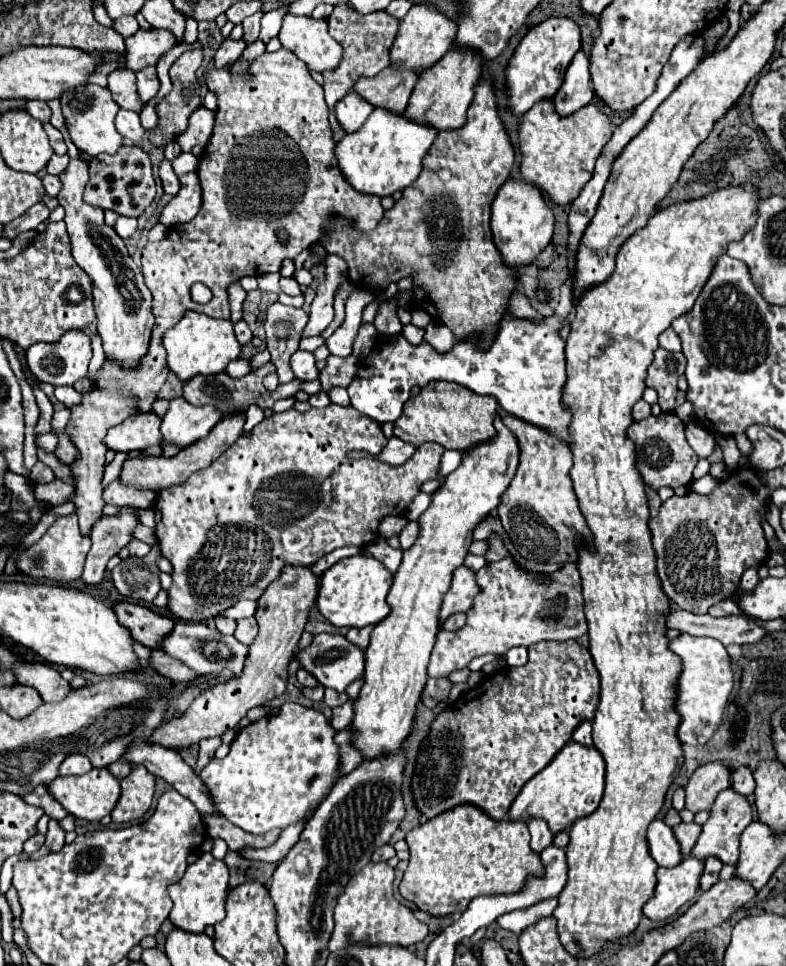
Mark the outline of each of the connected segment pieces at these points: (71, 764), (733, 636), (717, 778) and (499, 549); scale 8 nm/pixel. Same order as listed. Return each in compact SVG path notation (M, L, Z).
M74 753L74 755L68 755L60 765L60 775L82 775L82 773L88 773L90 769L92 769L90 759L86 755Z
M678 607L672 609L668 617L670 629L680 629L682 633L714 637L722 645L730 643L756 643L764 637L764 629L746 617L712 617L712 615L694 615Z
M722 761L698 767L686 785L686 809L692 813L710 811L716 795L730 787L730 777L732 769Z
M492 535L488 541L490 541L490 551L488 551L488 555L486 555L486 561L496 561L496 559L502 559L502 557L510 555L510 553L508 553L508 549L504 547L502 537Z

